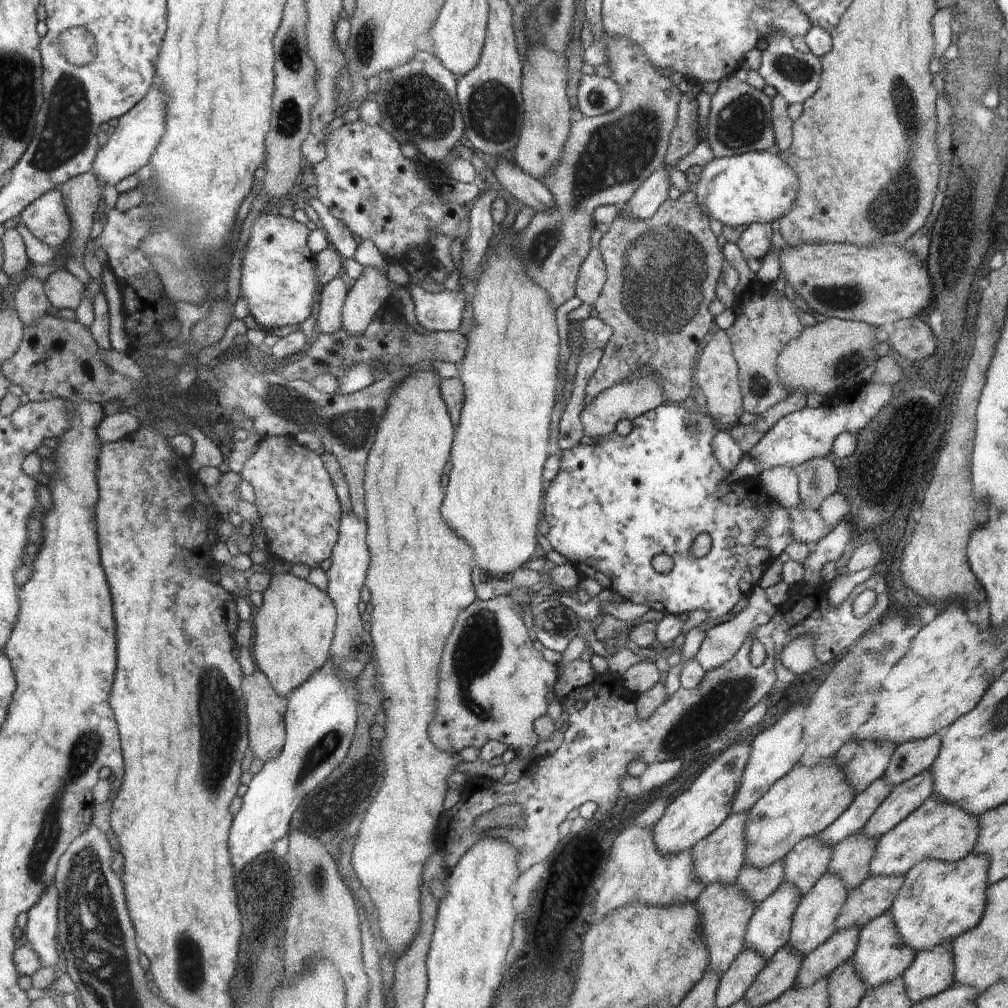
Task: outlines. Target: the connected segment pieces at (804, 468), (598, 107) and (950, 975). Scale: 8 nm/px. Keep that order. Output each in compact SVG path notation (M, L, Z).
M817 457L794 468L799 479L799 496L802 507L816 509L822 505L824 498L838 490L838 472L830 460Z
M583 75L578 84L578 109L583 117L598 117L616 110L623 101L623 91L612 78Z
M942 942L930 950L922 950L914 964L903 974L902 984L912 1004L934 998L954 985L953 945Z

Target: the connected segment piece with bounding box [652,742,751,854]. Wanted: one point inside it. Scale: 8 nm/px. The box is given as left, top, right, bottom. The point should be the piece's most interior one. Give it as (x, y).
(697, 813)

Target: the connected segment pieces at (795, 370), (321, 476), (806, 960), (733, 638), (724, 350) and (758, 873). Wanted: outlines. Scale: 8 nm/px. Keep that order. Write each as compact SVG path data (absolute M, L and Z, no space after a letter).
M838 318L818 322L783 347L783 353L776 362L780 382L790 386L794 393L800 390L807 398L812 393L828 396L834 388L838 388L838 384L855 378L870 362L879 359L874 351L878 342L876 328L866 322Z
M264 436L256 452L248 458L242 476L254 488L259 526L266 536L267 550L272 557L279 561L291 562L292 565L306 565L310 570L320 567L322 560L330 558L332 546L338 544L342 512L330 474L326 472L321 456L300 446L294 437Z
M852 926L835 932L824 944L814 948L808 956L803 956L795 987L812 986L822 978L828 978L846 960L851 960L858 945L859 930Z
M756 586L756 590L754 590L751 598L748 598L746 601L748 602L748 606L742 609L732 620L728 620L728 622L724 622L724 624L714 626L714 628L710 628L710 630L706 631L706 638L704 638L704 642L702 642L702 645L699 647L696 657L698 664L702 666L704 672L712 672L726 664L742 647L744 640L750 638L758 626L768 624L771 618L774 618L778 612L777 608L772 606L767 600L765 590L760 586Z
M717 330L705 345L696 372L697 384L707 400L711 419L725 424L739 424L743 410L743 396L739 386L739 368L732 353L732 342L725 330Z
M782 861L774 862L772 866L754 868L745 864L736 880L736 886L759 907L768 896L772 896L784 883L784 868Z

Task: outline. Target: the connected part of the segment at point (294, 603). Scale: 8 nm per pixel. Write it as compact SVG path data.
M291 572L272 576L270 586L263 594L264 603L256 609L258 614L254 618L256 629L254 660L257 669L270 680L276 694L288 697L288 694L294 693L316 670L320 670L326 664L332 636L335 636L336 626L334 624L338 624L338 610L334 610L335 602L332 602L332 598L326 592L322 592L306 579L297 578Z

